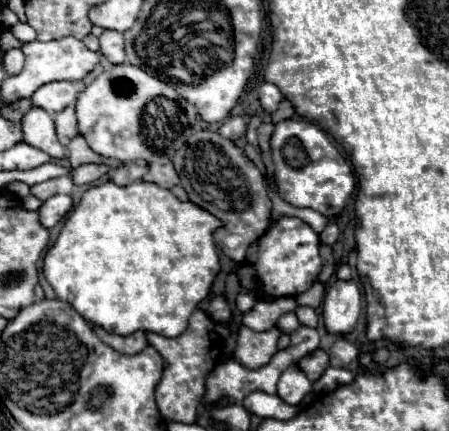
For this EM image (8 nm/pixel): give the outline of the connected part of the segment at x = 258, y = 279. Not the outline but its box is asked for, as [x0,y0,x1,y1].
[238,216,322,298]

